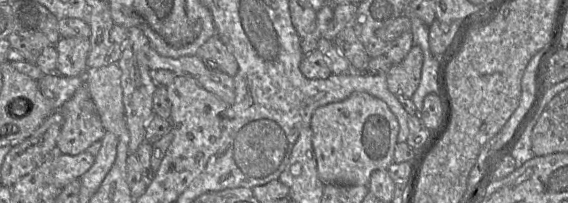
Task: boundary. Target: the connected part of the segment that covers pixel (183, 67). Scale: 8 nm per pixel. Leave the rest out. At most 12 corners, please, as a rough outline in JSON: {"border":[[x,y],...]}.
{"border":[[151,48],[150,71],[166,69],[193,79],[227,105],[235,102],[233,77],[197,55],[169,58]]}

